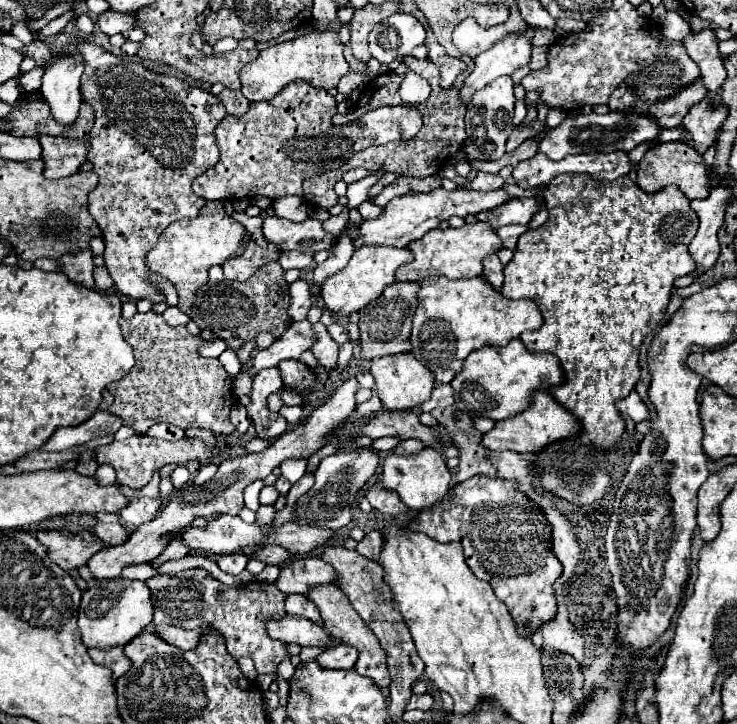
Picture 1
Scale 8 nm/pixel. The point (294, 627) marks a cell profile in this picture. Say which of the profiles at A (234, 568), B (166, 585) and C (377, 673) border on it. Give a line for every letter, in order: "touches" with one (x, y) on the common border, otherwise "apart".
A: apart
B: touches (268, 633)
C: touches (325, 631)

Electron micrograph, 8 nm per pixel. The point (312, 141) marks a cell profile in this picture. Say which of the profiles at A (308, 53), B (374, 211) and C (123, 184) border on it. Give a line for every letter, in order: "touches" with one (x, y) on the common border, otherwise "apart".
A: touches (287, 85)
B: apart
C: touches (213, 165)

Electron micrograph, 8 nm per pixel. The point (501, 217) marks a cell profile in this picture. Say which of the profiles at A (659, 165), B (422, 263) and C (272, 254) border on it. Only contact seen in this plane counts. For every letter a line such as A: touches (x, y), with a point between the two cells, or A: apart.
A: apart
B: touches (488, 223)
C: apart

